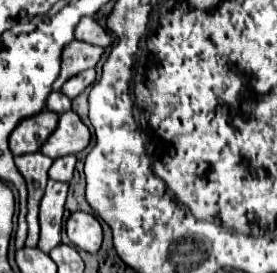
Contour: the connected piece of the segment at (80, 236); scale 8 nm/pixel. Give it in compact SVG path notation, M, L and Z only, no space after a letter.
M82 211L72 213L66 221L66 233L72 245L88 253L96 253L102 245L100 221L90 213L82 213Z

